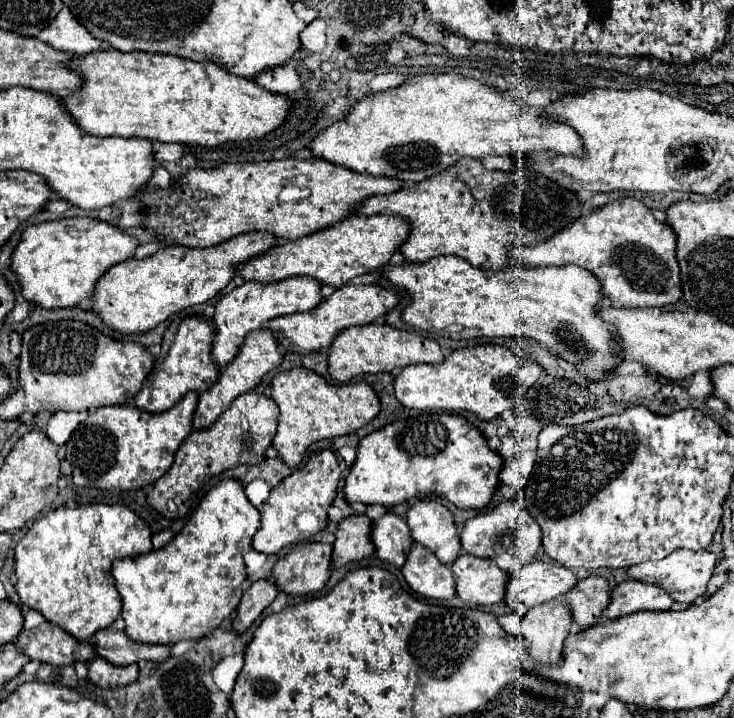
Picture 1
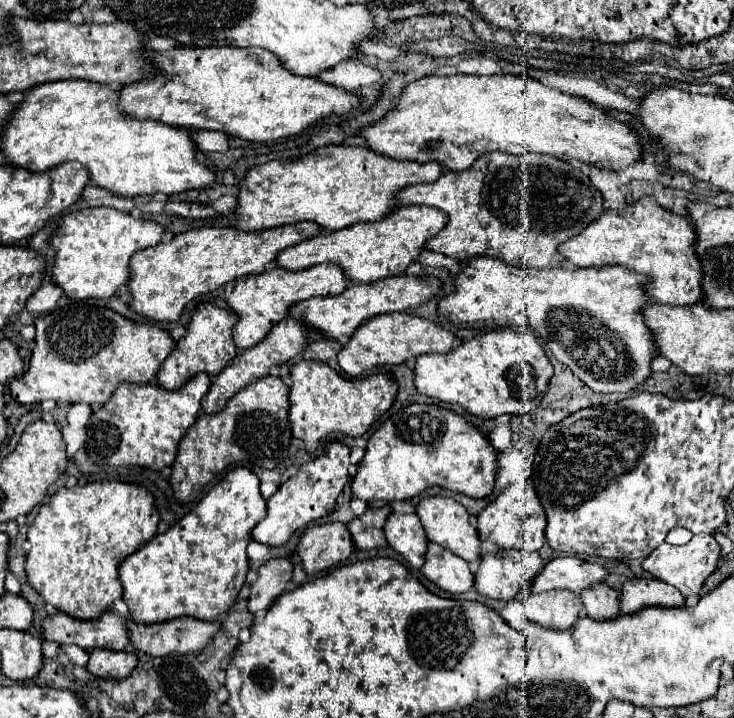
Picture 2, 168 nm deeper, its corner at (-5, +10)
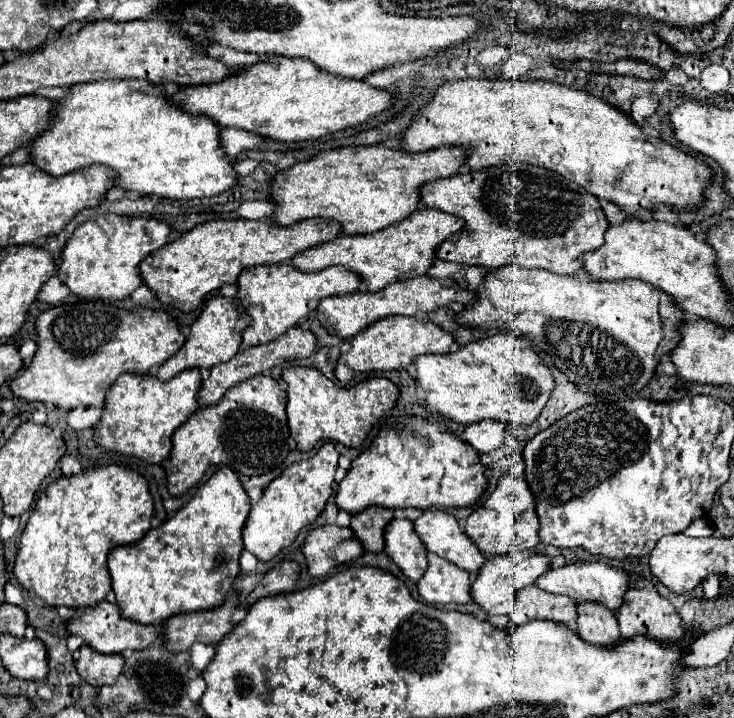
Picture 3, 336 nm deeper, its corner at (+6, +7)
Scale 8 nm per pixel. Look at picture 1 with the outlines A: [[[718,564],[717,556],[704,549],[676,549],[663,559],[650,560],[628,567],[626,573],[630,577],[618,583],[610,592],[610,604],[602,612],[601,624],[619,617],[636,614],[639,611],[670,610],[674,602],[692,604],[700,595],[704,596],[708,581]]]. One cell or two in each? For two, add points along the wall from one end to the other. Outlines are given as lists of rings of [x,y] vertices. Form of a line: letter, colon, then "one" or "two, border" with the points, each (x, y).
A: two, border (629, 579), (633, 578), (657, 584), (675, 601)

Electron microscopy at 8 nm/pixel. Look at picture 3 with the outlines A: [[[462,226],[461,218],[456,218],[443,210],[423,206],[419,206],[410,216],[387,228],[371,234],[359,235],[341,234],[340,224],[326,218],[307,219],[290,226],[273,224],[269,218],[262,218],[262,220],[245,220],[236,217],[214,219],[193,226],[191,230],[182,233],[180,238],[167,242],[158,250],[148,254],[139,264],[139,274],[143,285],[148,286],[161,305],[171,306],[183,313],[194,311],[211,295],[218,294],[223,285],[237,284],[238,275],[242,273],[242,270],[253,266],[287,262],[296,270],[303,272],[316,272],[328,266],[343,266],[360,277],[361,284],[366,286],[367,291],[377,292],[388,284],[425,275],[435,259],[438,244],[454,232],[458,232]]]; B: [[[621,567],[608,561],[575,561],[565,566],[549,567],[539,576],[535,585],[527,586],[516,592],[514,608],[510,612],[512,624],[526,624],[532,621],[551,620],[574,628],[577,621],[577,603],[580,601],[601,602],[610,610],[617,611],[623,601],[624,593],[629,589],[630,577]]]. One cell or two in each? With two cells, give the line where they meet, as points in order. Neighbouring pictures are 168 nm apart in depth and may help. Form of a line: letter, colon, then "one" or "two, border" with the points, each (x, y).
A: two, border (341, 234), (331, 240), (301, 249), (289, 261)
B: two, border (535, 585), (552, 593), (567, 595), (577, 602)

